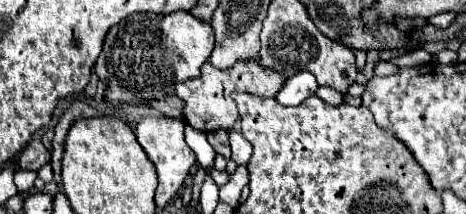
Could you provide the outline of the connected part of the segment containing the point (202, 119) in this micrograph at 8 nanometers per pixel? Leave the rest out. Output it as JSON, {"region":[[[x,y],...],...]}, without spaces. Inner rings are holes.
{"region":[[[259,60],[251,62],[237,62],[231,70],[219,70],[205,62],[201,66],[201,76],[199,80],[187,80],[183,84],[177,84],[177,96],[185,102],[183,108],[183,118],[185,124],[191,128],[211,134],[217,130],[231,130],[235,120],[237,120],[237,106],[235,100],[231,98],[233,92],[249,92],[249,94],[259,94],[259,96],[269,96],[273,98],[279,92],[279,86],[283,86],[287,78],[283,74],[275,74],[273,70],[265,70],[265,66],[259,66]]]}

